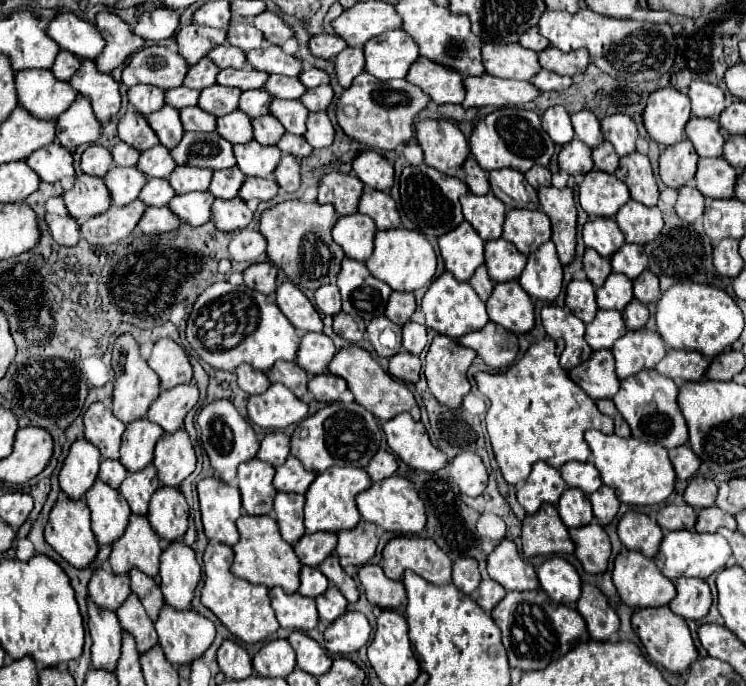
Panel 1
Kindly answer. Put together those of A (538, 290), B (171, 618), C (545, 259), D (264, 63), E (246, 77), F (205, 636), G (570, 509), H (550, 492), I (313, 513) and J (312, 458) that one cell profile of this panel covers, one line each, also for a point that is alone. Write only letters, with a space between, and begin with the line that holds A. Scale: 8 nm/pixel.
A C
B F
D
E
G
H
I
J

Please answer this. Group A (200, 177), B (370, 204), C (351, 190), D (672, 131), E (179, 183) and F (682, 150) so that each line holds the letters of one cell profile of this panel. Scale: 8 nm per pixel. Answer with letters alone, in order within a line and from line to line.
A E
B
C
D
F

